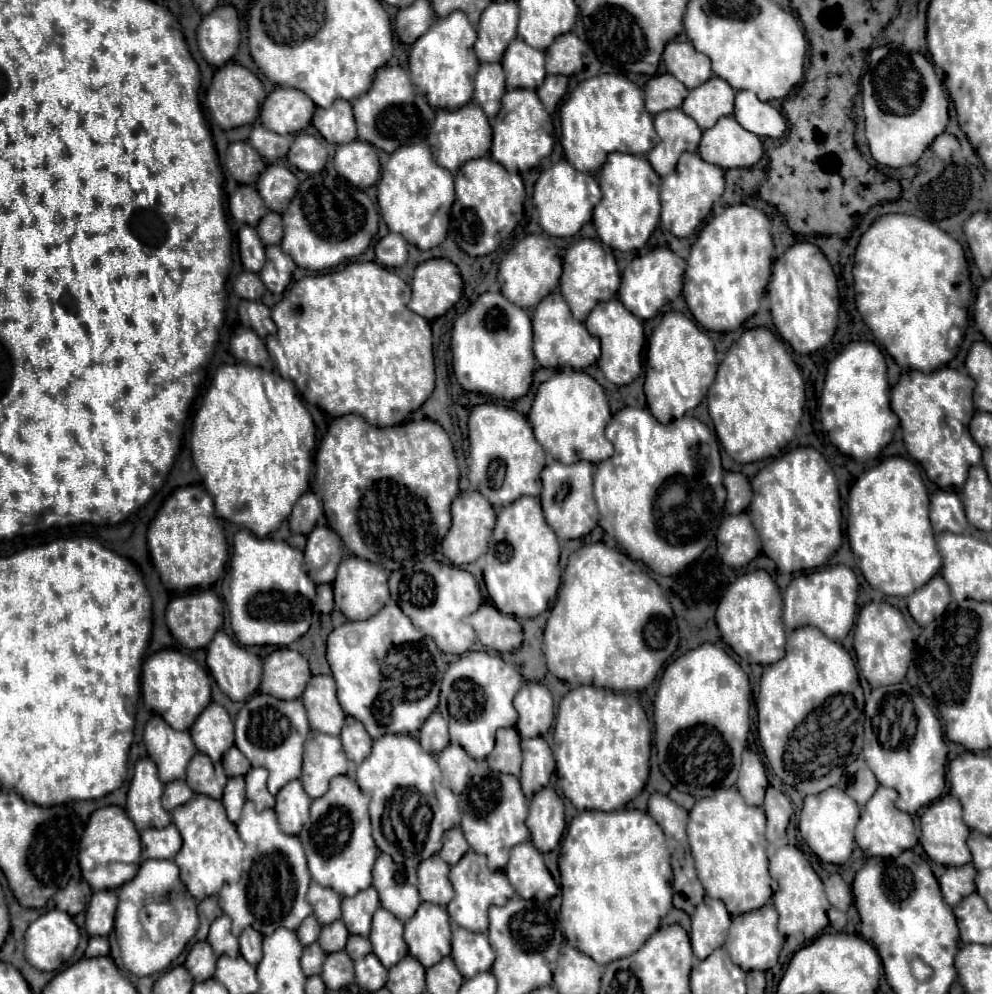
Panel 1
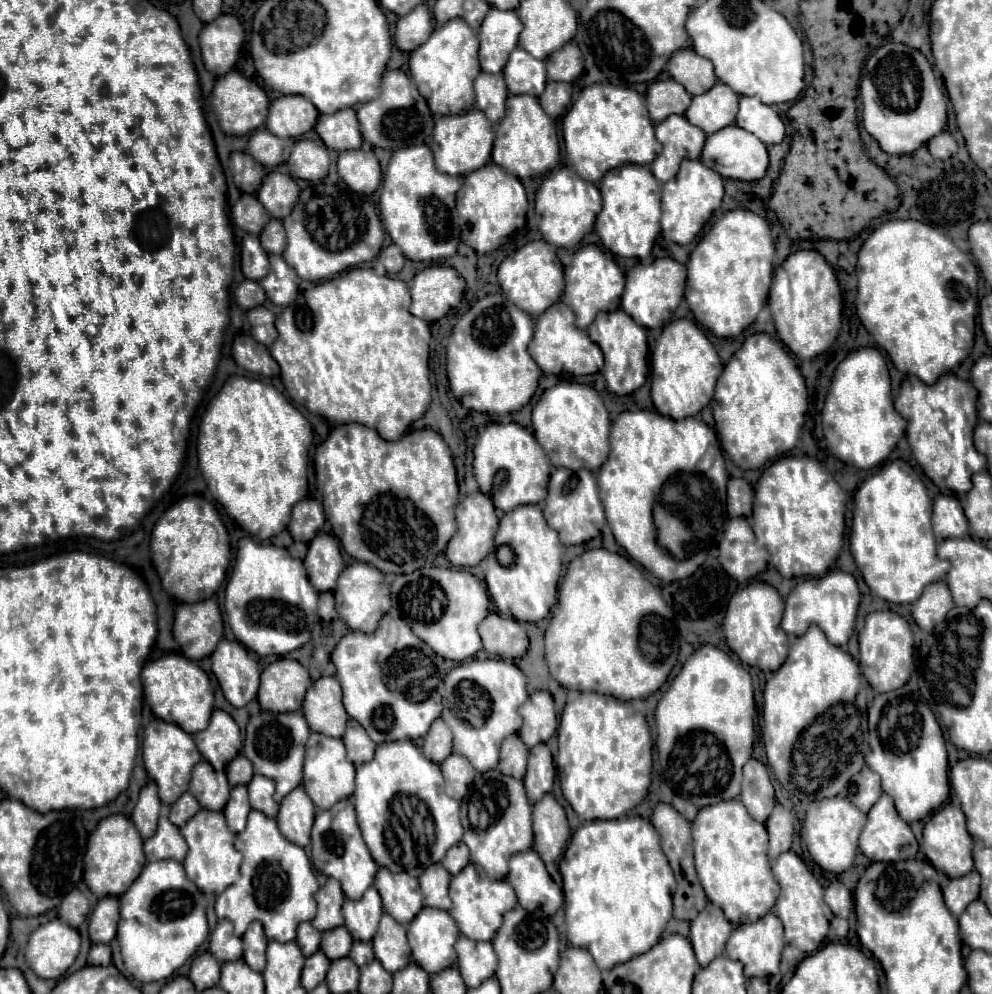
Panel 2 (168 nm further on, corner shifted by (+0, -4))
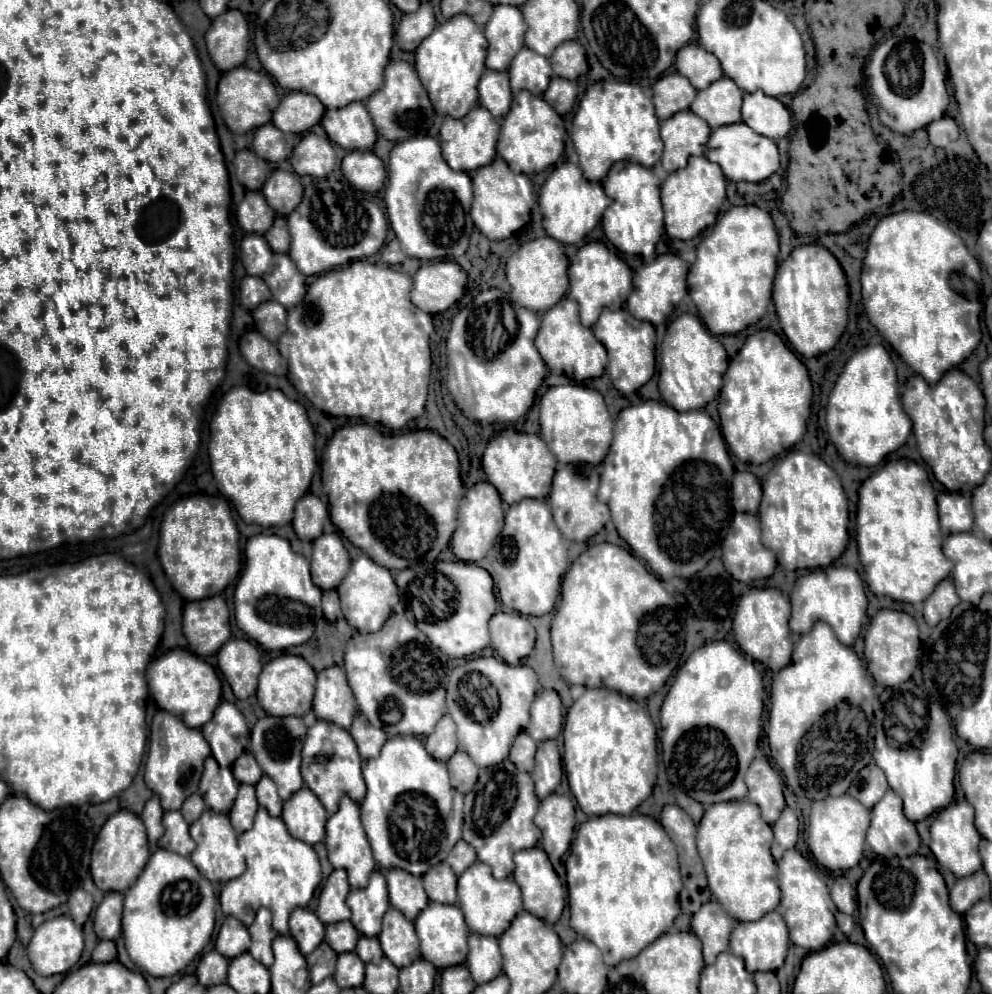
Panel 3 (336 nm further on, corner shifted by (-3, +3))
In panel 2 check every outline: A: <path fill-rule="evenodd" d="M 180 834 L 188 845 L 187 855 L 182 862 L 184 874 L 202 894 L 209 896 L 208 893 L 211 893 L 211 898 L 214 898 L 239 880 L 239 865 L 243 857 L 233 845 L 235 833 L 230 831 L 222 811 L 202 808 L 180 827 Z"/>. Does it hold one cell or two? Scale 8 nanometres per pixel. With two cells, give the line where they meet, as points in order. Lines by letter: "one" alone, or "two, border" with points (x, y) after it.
A: one

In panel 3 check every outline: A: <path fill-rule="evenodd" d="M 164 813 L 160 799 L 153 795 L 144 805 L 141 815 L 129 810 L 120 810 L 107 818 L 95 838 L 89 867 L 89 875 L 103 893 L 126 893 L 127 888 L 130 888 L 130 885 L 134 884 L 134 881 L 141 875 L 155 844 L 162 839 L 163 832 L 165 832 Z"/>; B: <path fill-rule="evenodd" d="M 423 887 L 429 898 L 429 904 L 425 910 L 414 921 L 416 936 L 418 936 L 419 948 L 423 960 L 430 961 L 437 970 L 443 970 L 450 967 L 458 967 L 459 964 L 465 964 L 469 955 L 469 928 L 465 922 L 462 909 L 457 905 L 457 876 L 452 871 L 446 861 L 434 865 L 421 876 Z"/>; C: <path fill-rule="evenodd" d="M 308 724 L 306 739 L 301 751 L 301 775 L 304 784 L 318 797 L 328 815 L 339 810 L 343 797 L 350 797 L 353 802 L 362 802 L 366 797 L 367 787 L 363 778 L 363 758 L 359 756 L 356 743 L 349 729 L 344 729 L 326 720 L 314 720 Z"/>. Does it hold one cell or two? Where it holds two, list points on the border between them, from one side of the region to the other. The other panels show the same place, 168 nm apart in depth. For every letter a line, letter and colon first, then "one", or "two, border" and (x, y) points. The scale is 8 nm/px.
A: two, border (139, 815), (145, 827), (148, 843), (153, 848)
B: two, border (429, 901), (443, 903), (456, 905)
C: one

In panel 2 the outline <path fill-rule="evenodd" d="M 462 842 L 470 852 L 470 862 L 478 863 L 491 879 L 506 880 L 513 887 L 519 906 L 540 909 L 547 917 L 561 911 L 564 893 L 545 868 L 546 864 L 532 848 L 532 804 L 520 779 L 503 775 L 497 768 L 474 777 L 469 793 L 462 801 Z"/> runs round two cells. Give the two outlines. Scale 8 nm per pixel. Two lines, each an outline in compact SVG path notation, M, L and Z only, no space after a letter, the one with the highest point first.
M497 768L474 777L469 793L462 801L462 842L470 852L470 862L478 863L491 879L506 880L508 861L512 855L532 849L532 804L520 779L503 775Z
M532 849L512 855L508 861L506 881L513 887L519 906L540 909L547 917L561 911L564 893L545 868L546 864Z

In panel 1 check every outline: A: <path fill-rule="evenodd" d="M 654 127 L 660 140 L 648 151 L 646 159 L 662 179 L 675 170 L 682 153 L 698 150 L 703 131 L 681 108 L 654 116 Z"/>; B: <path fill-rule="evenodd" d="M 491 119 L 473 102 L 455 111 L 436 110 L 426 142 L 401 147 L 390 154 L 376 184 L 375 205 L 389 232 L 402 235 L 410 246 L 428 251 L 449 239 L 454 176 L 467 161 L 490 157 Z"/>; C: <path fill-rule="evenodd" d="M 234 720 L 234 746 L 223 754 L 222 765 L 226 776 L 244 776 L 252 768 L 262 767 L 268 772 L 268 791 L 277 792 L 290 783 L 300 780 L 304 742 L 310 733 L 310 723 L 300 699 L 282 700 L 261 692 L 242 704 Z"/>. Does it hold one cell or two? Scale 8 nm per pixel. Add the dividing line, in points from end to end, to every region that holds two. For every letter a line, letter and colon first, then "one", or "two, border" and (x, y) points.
A: one
B: two, border (426, 142), (434, 159), (454, 175)
C: two, border (234, 746), (242, 752), (252, 767)

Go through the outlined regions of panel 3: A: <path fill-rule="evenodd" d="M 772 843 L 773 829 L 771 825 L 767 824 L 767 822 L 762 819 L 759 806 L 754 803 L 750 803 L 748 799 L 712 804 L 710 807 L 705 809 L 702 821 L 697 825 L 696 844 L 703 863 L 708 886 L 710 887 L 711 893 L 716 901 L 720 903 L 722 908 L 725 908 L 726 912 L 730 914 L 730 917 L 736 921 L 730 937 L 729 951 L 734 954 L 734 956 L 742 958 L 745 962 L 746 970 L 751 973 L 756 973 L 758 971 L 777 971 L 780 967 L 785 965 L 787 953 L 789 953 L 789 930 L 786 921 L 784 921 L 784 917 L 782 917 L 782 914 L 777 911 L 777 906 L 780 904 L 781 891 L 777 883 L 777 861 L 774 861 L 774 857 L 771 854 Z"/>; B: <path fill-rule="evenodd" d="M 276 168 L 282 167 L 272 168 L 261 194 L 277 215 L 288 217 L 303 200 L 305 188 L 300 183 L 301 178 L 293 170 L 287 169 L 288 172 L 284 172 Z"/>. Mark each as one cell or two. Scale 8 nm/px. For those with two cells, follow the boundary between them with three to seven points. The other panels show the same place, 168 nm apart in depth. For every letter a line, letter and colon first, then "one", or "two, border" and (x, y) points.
A: two, border (776, 911), (772, 910), (764, 913), (758, 919), (738, 920), (736, 922)
B: one

